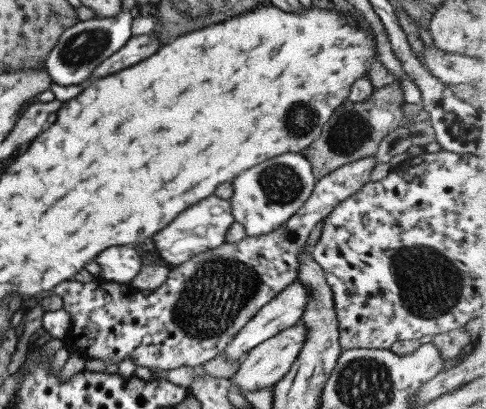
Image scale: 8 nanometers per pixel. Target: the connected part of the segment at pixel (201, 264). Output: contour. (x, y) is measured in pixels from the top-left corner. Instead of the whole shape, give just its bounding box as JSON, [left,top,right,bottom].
[51,156,375,370]

